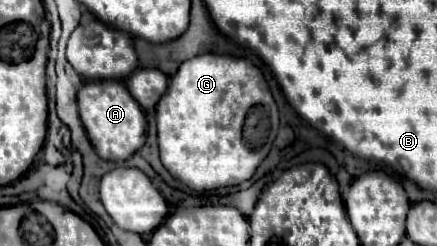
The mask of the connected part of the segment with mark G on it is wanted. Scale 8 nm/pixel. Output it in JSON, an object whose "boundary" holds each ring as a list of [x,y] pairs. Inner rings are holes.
{"boundary":[[[202,54],[180,64],[156,106],[156,122],[164,168],[188,188],[202,192],[252,178],[274,144],[278,108],[262,72],[250,60]]]}

